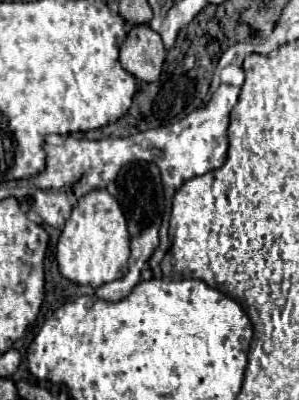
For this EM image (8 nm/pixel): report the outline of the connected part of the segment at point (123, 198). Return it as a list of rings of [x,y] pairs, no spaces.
[[[136,161],[136,163],[128,163],[122,167],[122,171],[118,173],[116,179],[118,185],[118,203],[124,211],[124,217],[128,221],[128,231],[130,231],[130,271],[112,283],[106,283],[102,287],[98,287],[96,295],[100,299],[106,301],[120,301],[124,299],[132,287],[140,281],[140,271],[146,267],[150,255],[154,253],[154,249],[158,247],[158,229],[160,229],[160,217],[162,217],[162,209],[164,209],[164,193],[162,193],[162,181],[160,181],[160,171],[154,163],[146,163],[146,161]]]

